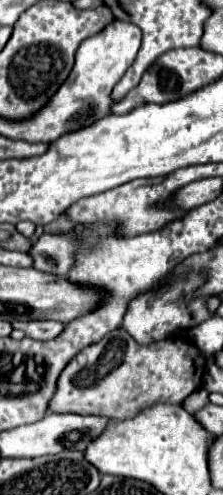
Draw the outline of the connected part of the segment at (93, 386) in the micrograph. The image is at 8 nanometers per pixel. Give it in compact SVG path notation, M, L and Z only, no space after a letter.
M119 327L91 347L81 349L67 363L57 379L57 391L47 411L127 419L153 403L183 405L183 401L201 387L203 369L205 359L201 359L197 347L191 341L187 343L185 337L139 345L123 327Z

